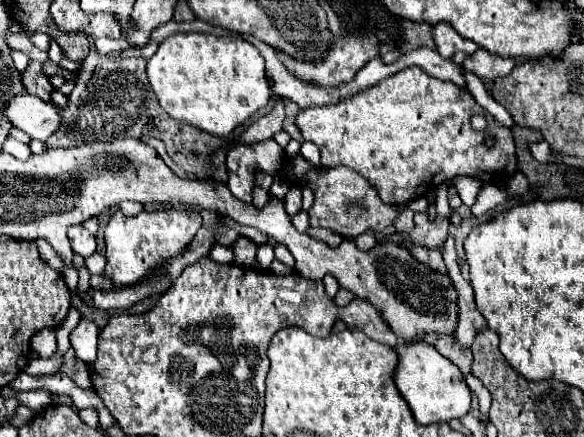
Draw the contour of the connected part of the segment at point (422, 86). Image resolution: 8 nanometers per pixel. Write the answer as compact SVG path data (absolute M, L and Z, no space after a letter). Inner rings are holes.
M416 66L400 70L380 80L378 84L340 100L338 104L300 110L294 124L302 132L304 140L314 142L318 146L324 166L348 166L358 174L366 176L372 184L376 184L384 204L406 204L418 196L424 196L428 186L430 190L434 190L444 180L456 176L472 176L482 182L504 184L516 174L518 166L516 144L510 128L498 124L494 118L488 118L486 110L476 104L468 90L458 88L454 82L432 78ZM474 114L482 114L488 120L486 132L476 132L470 126L470 118ZM486 134L492 134L496 138L492 150L486 150L484 146Z

